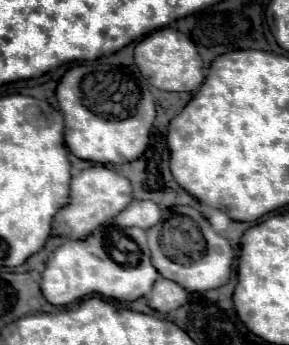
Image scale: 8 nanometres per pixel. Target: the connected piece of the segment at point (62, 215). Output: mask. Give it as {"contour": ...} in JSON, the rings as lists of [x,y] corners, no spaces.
{"contour":[[[92,166],[76,174],[70,182],[70,202],[58,210],[52,222],[52,230],[62,238],[86,238],[96,226],[110,222],[124,206],[132,202],[132,186],[130,180],[108,170],[106,166]]]}

